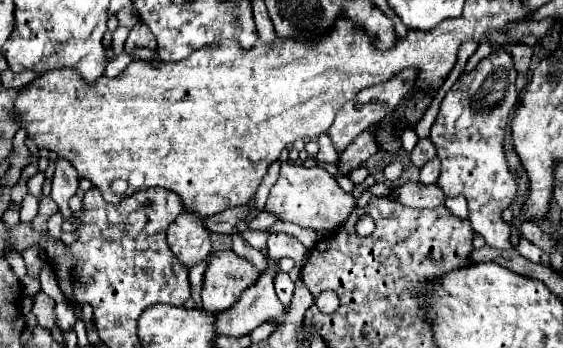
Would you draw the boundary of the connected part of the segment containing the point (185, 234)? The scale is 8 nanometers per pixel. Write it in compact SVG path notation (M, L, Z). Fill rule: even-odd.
M182 211L168 227L168 245L186 267L194 267L198 261L206 259L212 249L212 239L210 231L204 227L204 217Z

